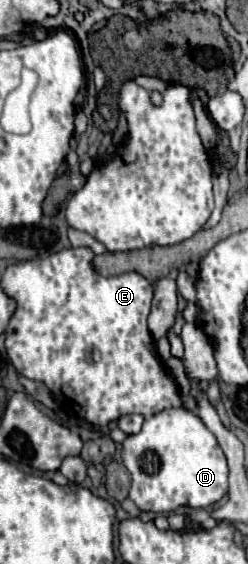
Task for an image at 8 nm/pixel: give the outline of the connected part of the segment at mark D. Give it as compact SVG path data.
M167 408L147 418L139 434L125 438L121 460L131 474L129 498L141 510L163 514L179 506L207 508L227 494L225 454L201 418L185 408Z

